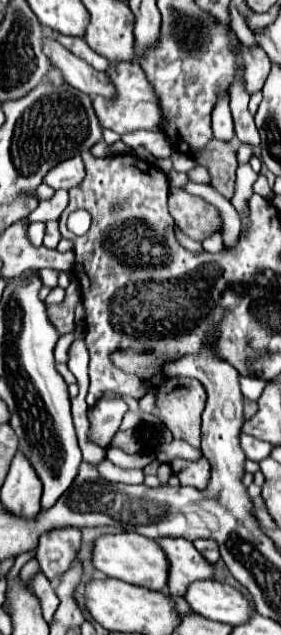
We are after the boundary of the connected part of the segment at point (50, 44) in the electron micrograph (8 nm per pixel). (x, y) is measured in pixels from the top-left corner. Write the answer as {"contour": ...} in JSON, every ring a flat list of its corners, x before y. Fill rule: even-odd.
{"contour":[[43,30,43,54,51,60,51,64,63,74,63,80,71,84,77,90,83,90,91,98,95,94,103,94,107,98,113,96,111,80,105,72,97,72,93,66,89,66,85,60,71,54,67,48,63,48,53,36,51,30]]}

